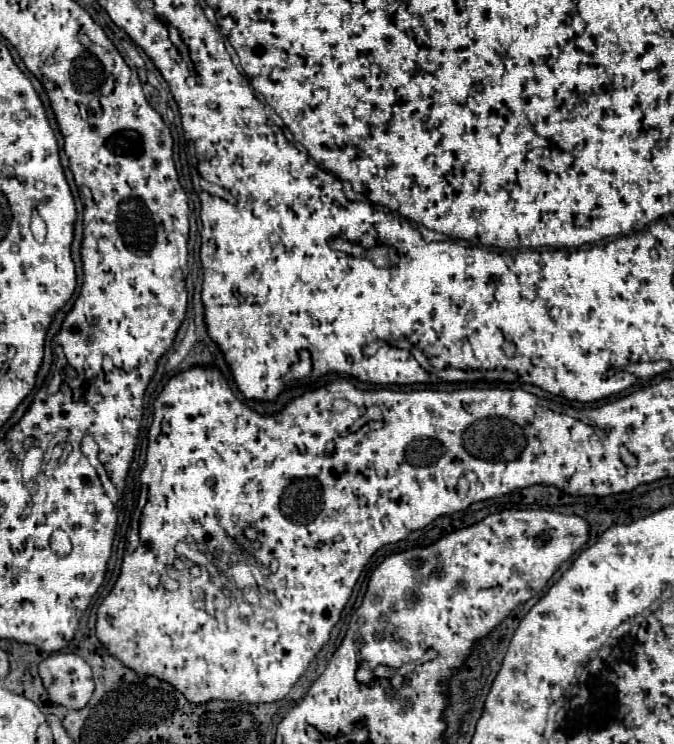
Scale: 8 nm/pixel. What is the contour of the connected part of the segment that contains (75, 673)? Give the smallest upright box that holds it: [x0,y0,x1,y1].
[39,654,93,708]

